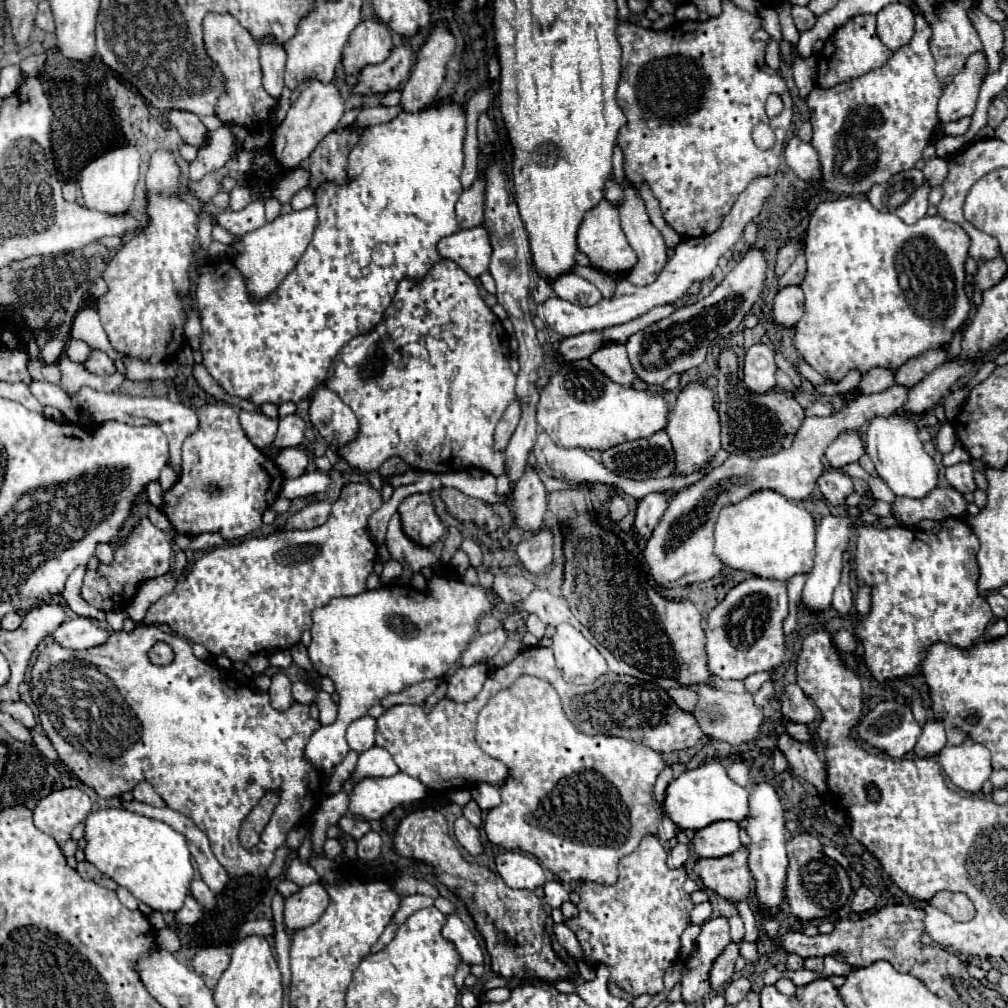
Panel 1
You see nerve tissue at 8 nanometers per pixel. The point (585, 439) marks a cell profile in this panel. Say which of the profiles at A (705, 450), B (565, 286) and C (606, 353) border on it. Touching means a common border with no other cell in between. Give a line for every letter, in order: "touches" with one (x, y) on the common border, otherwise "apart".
A: touches (666, 420)
B: apart
C: touches (607, 376)

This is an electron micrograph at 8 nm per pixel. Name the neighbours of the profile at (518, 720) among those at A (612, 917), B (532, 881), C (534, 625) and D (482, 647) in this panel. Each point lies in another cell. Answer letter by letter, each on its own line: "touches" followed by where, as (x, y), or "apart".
A: touches (618, 864)
B: touches (528, 855)
C: apart
D: apart

